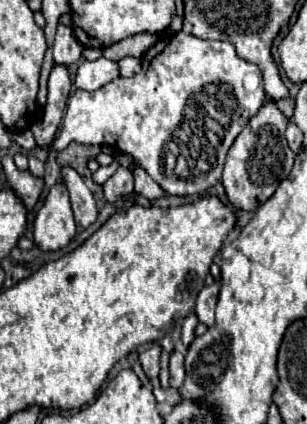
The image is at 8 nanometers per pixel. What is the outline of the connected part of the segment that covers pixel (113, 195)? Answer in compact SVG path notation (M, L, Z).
M125 167L117 169L117 173L103 185L103 191L105 191L107 201L115 203L115 205L119 207L119 211L125 211L131 203L127 203L121 195L133 191L133 177L131 177L131 171L125 169Z

